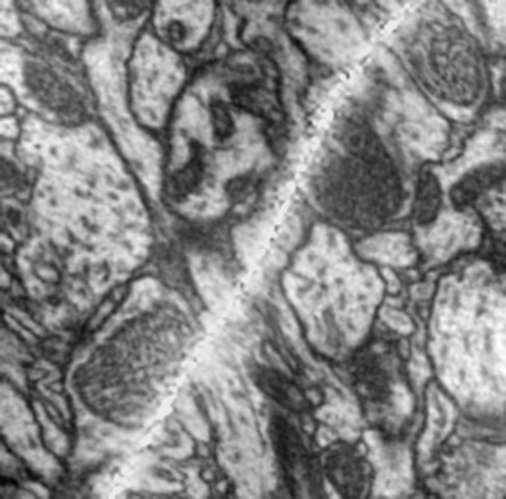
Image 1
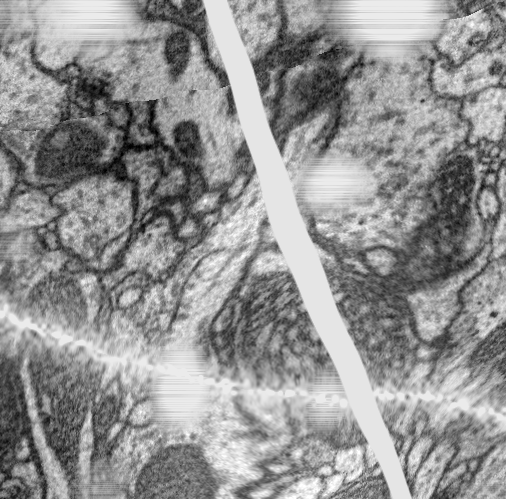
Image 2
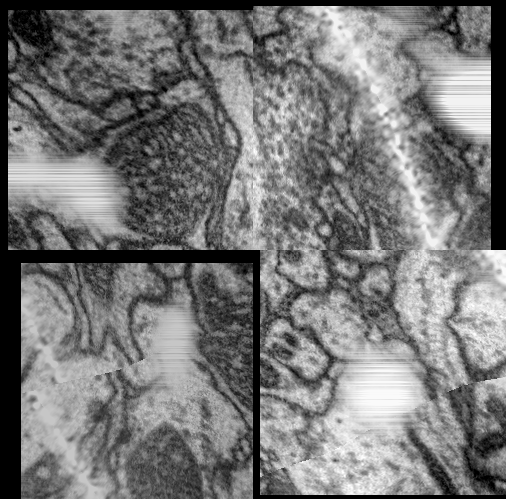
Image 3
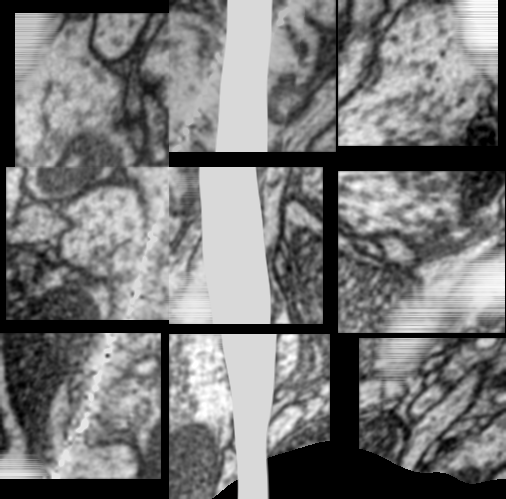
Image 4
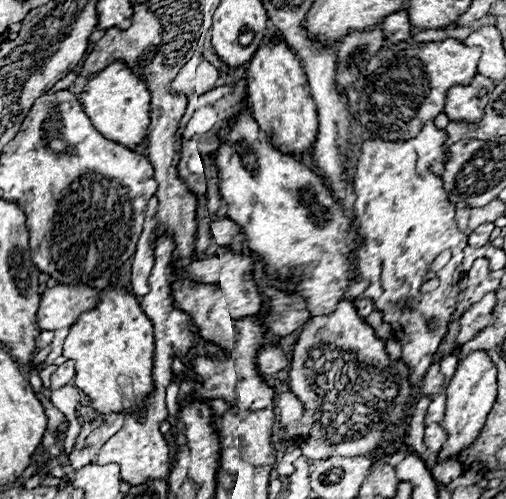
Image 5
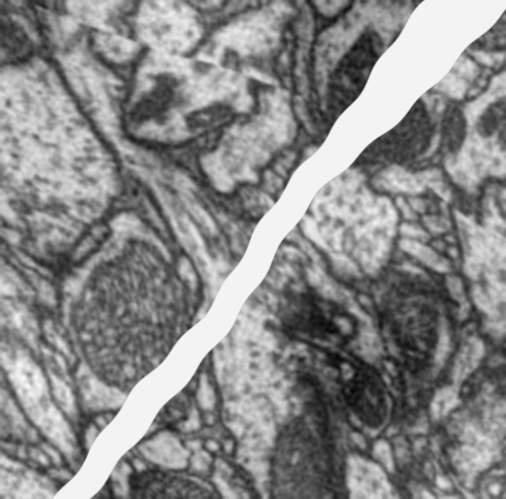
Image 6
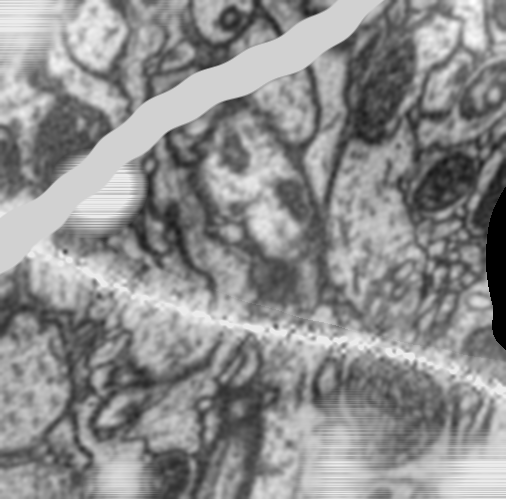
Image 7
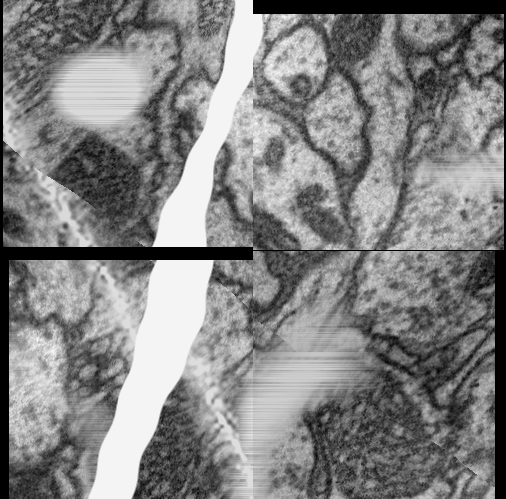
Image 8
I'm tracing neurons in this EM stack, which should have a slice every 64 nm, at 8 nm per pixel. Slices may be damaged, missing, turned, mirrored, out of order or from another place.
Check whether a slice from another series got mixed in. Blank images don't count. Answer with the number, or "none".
none

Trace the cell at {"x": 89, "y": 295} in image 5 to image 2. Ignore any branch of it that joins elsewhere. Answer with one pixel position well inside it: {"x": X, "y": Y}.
{"x": 31, "y": 210}

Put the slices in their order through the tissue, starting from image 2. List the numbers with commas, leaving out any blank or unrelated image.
2, 4, 3, 8, 6, 1, 7, 5

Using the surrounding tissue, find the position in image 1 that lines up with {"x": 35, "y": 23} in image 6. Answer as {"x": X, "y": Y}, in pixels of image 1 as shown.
{"x": 84, "y": 83}

